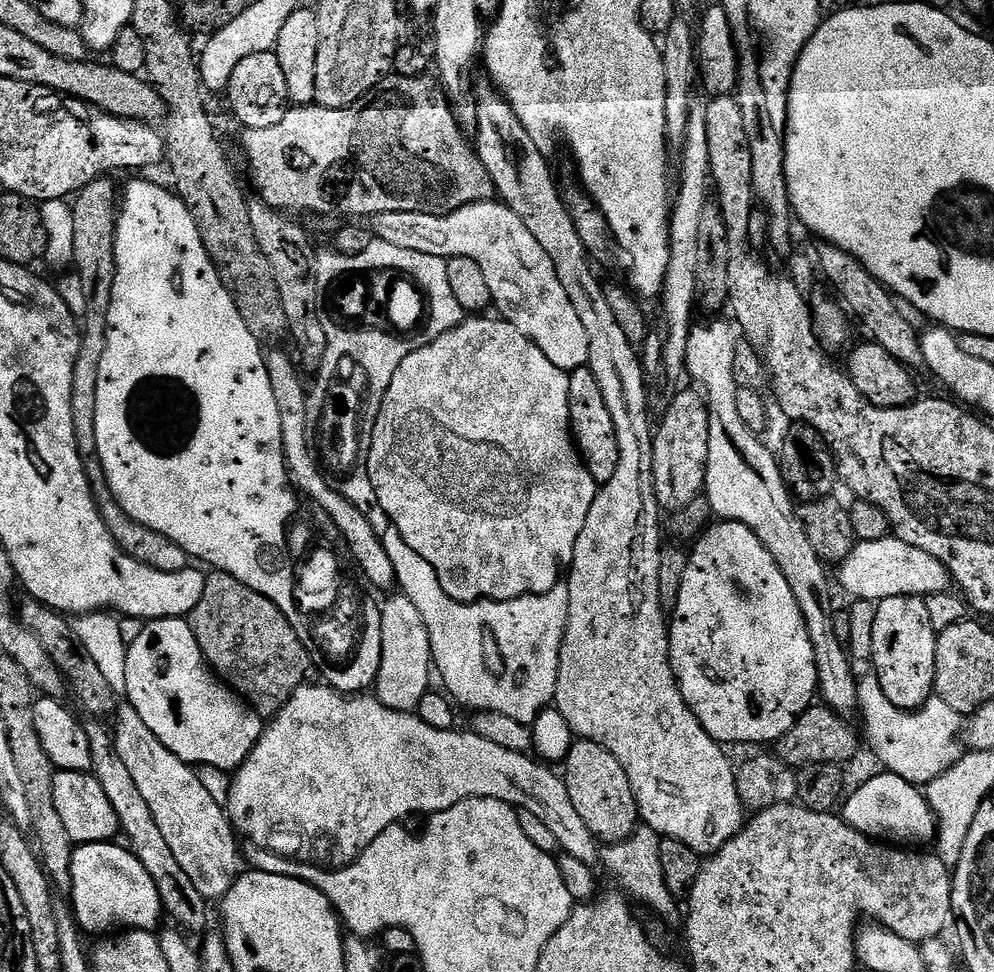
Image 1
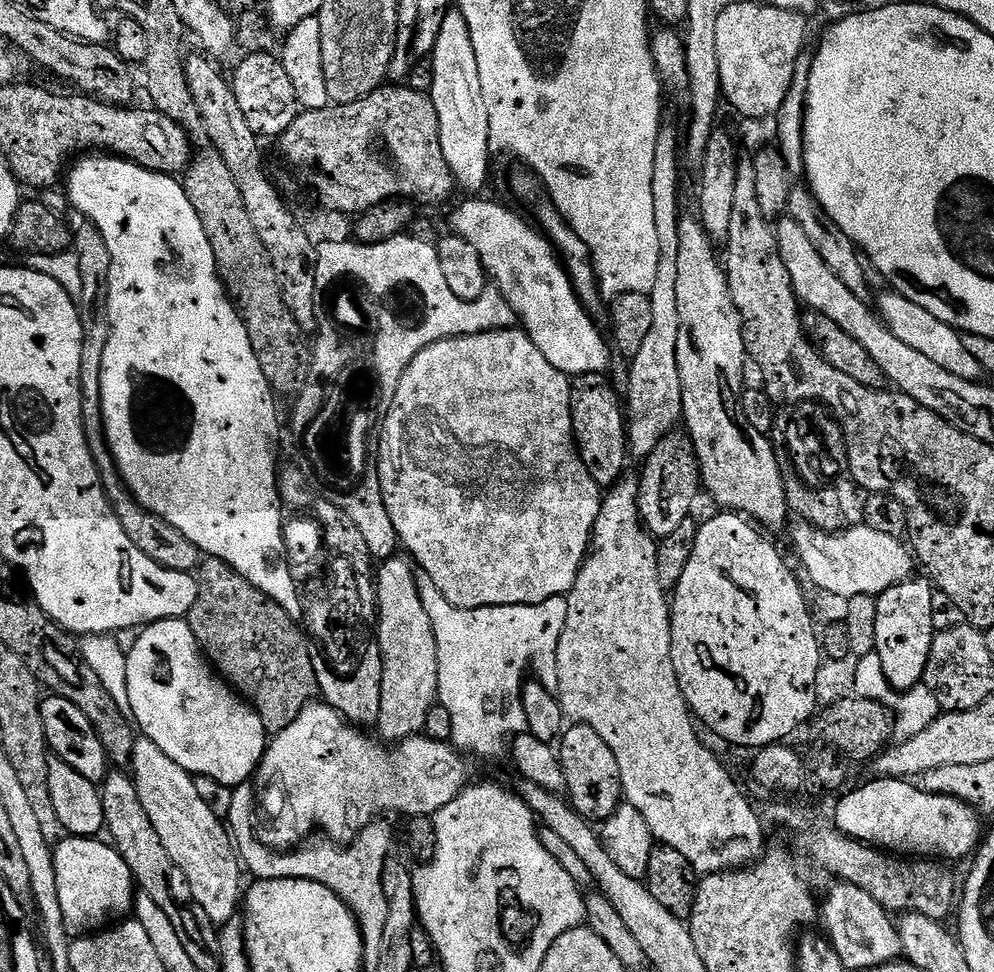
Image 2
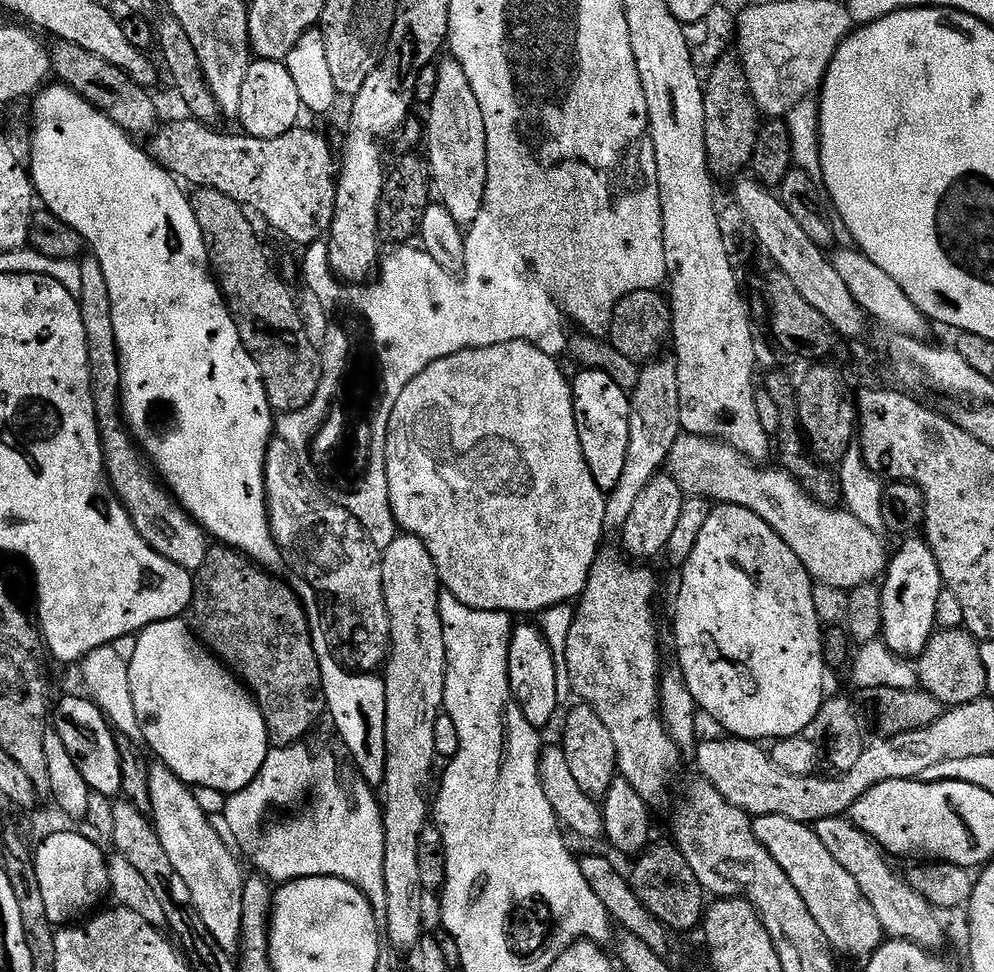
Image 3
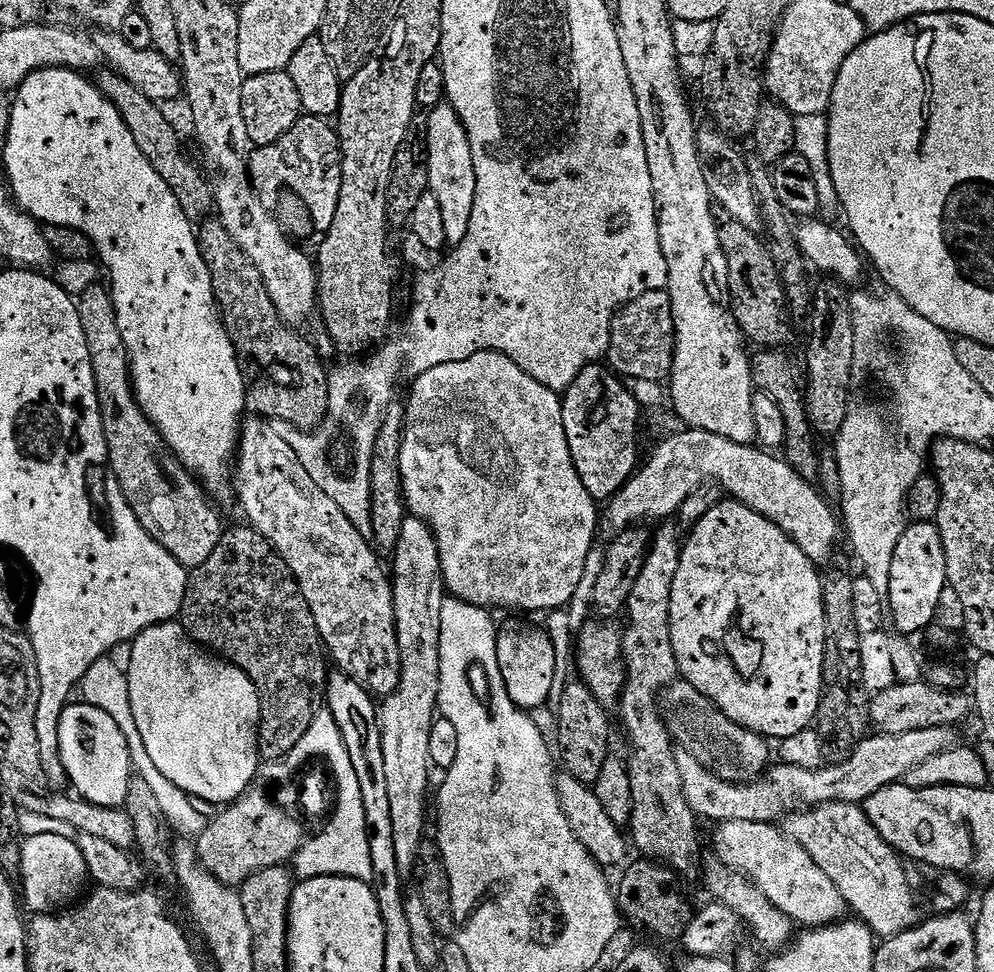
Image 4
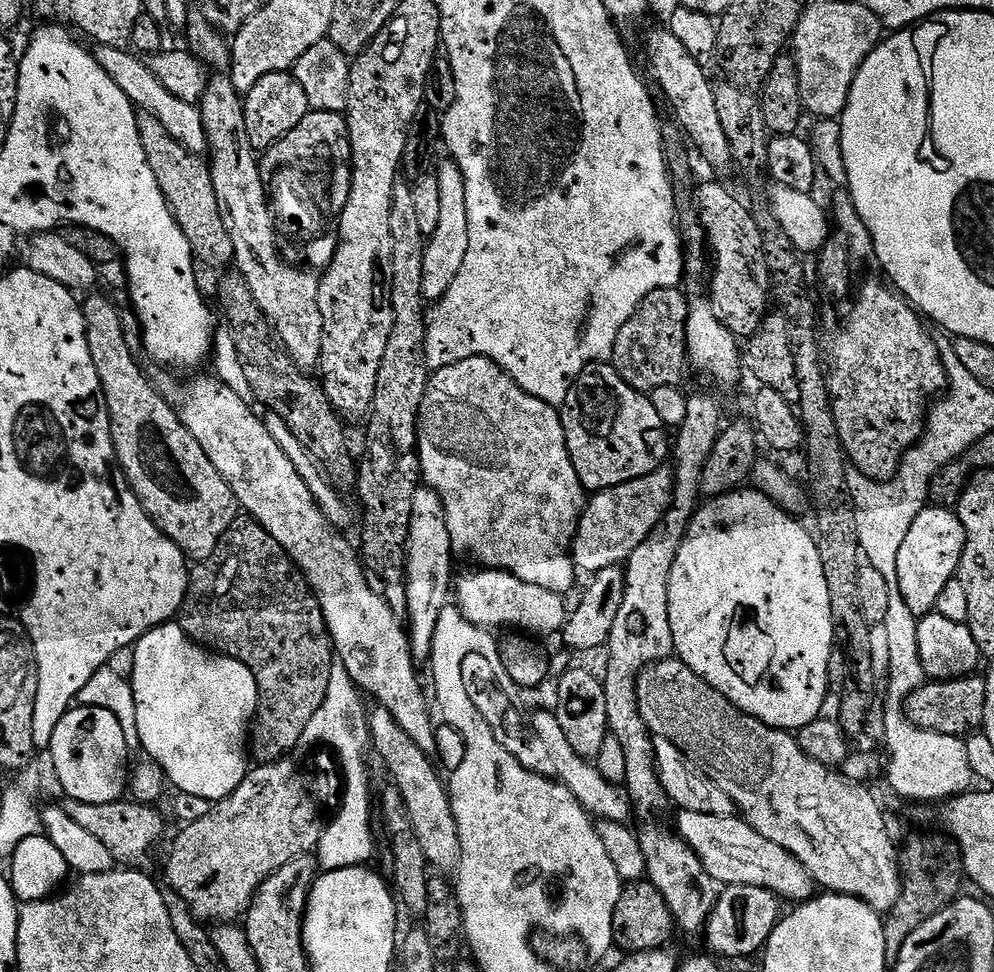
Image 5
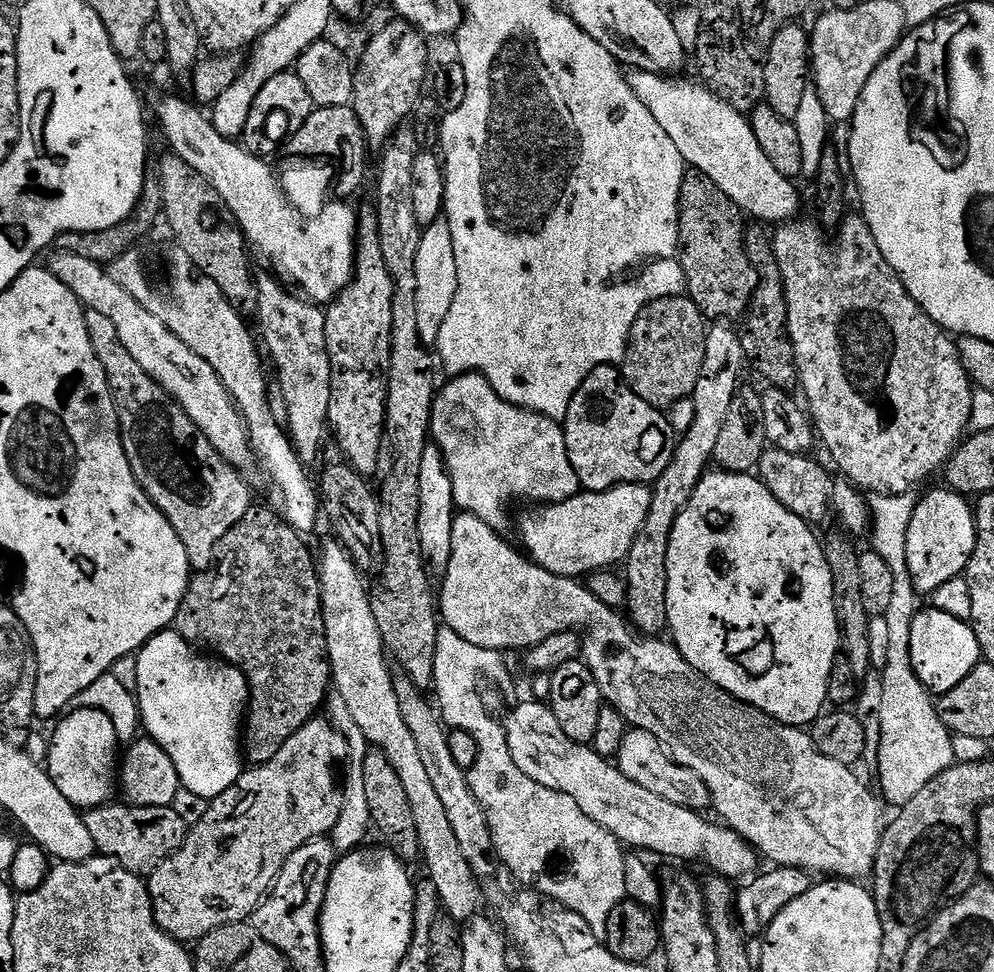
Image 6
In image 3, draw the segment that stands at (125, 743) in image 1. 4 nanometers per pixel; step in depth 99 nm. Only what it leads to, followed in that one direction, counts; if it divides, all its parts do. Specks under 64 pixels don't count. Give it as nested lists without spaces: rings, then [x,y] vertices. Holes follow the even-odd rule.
[[[156,762],[151,765],[150,820],[156,826],[158,838],[162,838],[162,847],[166,849],[174,870],[182,874],[182,882],[190,886],[192,906],[202,918],[206,930],[210,930],[210,938],[218,942],[223,952],[236,954],[240,951],[242,890],[246,876],[240,873],[237,853],[232,853],[228,849],[231,847],[214,830],[209,813],[200,809],[195,794],[164,764]]]

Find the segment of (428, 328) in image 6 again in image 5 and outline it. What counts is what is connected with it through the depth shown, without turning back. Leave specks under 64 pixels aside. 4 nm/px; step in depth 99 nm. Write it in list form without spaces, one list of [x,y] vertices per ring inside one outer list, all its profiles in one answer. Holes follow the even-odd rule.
[[[447,162],[440,169],[435,169],[438,178],[438,194],[440,196],[440,216],[438,230],[427,237],[424,245],[424,261],[422,262],[422,290],[428,302],[441,300],[450,290],[454,278],[460,276],[462,262],[466,262],[466,250],[470,250],[470,230],[466,222],[466,182],[462,178],[462,170],[454,162]]]

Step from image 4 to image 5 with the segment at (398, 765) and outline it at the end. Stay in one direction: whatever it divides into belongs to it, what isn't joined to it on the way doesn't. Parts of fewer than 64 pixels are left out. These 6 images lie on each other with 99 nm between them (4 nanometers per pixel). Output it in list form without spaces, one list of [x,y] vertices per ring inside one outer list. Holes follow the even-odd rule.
[[[421,486],[414,494],[414,510],[410,514],[410,538],[408,539],[408,615],[406,617],[406,631],[412,657],[417,662],[428,662],[432,658],[432,647],[438,630],[438,618],[442,610],[449,607],[450,593],[454,588],[452,576],[452,560],[454,553],[450,542],[450,526],[446,522],[446,510],[442,498],[433,488]]]

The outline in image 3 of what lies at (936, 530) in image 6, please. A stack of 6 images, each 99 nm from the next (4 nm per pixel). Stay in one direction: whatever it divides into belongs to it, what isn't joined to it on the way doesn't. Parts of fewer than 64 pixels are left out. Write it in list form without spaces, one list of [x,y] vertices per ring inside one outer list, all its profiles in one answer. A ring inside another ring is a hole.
[[[908,538],[901,544],[904,545],[900,553],[891,557],[882,577],[882,639],[895,656],[919,658],[936,628],[934,605],[938,603],[938,594],[945,591],[944,579],[940,577],[934,550],[930,550],[927,540]]]

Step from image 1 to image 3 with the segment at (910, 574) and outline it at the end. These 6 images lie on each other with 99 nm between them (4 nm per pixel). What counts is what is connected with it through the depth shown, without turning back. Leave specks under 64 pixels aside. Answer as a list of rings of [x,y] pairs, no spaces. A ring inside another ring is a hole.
[[[681,434],[668,454],[666,472],[678,482],[685,497],[742,506],[758,514],[798,554],[817,585],[851,590],[883,577],[890,563],[890,552],[884,549],[880,532],[862,526],[850,511],[816,504],[817,497],[805,492],[788,472],[764,467],[768,466],[757,466],[720,440]]]

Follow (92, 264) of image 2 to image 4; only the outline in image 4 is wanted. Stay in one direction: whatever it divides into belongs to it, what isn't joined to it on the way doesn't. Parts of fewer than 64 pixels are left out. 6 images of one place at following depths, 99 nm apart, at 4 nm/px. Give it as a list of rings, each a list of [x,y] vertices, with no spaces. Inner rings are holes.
[[[103,283],[90,286],[90,290],[79,296],[76,309],[82,318],[82,330],[86,334],[90,350],[90,366],[94,370],[94,386],[98,390],[102,426],[106,434],[108,465],[118,478],[118,486],[122,486],[122,494],[126,494],[126,502],[130,502],[130,510],[134,510],[138,522],[142,522],[144,529],[182,567],[191,570],[202,566],[202,562],[206,562],[206,558],[214,554],[214,549],[226,531],[226,524],[220,521],[219,510],[212,505],[213,497],[170,450],[170,446],[162,438],[154,422],[150,422],[150,418],[136,401],[136,389],[132,387],[132,366],[128,362],[128,347],[122,338],[122,330],[118,328],[118,314],[112,301],[111,291]]]

